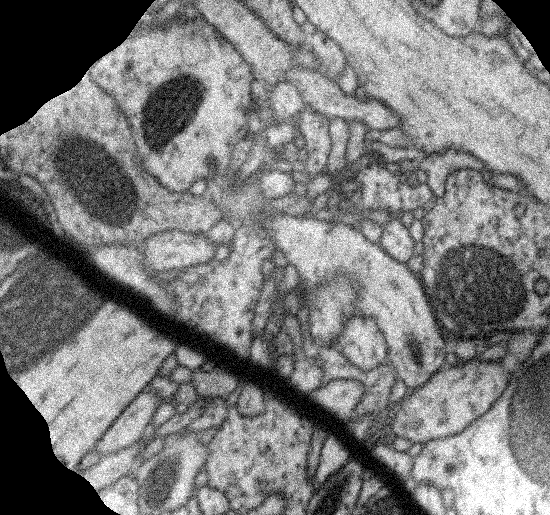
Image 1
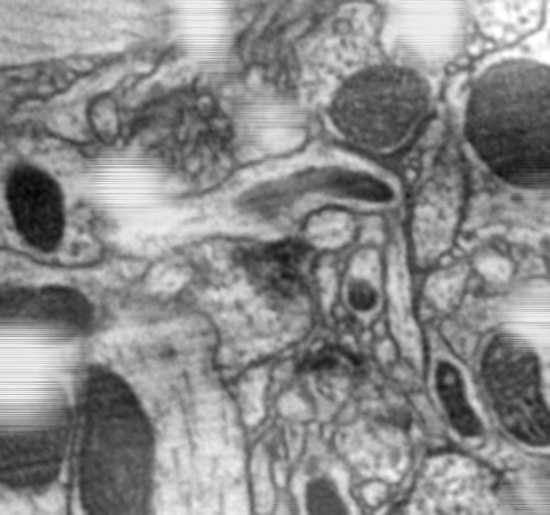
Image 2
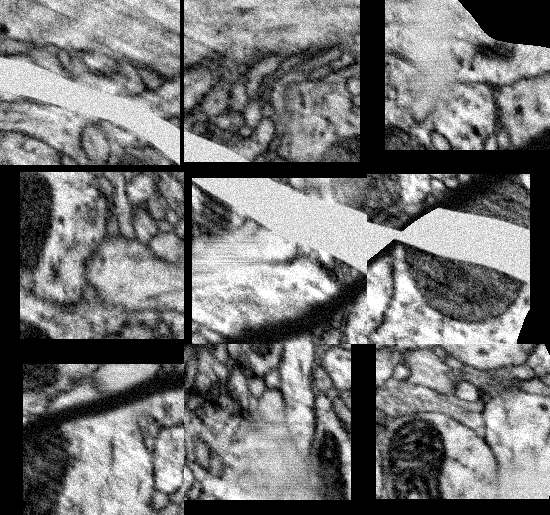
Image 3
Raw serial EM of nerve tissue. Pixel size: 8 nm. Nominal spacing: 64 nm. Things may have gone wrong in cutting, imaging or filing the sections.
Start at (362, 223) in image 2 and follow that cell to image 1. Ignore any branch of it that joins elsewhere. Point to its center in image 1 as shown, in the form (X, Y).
(378, 384)

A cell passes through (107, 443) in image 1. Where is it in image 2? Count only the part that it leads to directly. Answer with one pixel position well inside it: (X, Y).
(266, 490)

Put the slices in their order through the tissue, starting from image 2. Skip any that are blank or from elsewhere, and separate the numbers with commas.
2, 3, 1

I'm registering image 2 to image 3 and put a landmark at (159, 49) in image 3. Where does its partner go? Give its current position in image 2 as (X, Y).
(144, 38)

